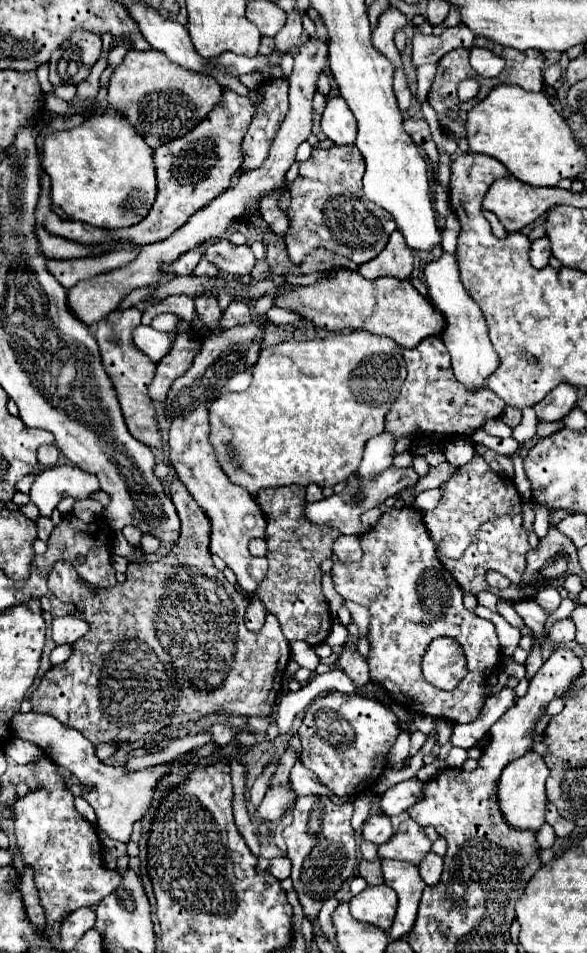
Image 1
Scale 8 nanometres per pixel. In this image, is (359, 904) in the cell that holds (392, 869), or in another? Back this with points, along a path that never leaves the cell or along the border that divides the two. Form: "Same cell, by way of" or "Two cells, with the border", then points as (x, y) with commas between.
Two cells, with the border (384, 883), (391, 886), (397, 892), (398, 898), (398, 908), (393, 925), (388, 933)

